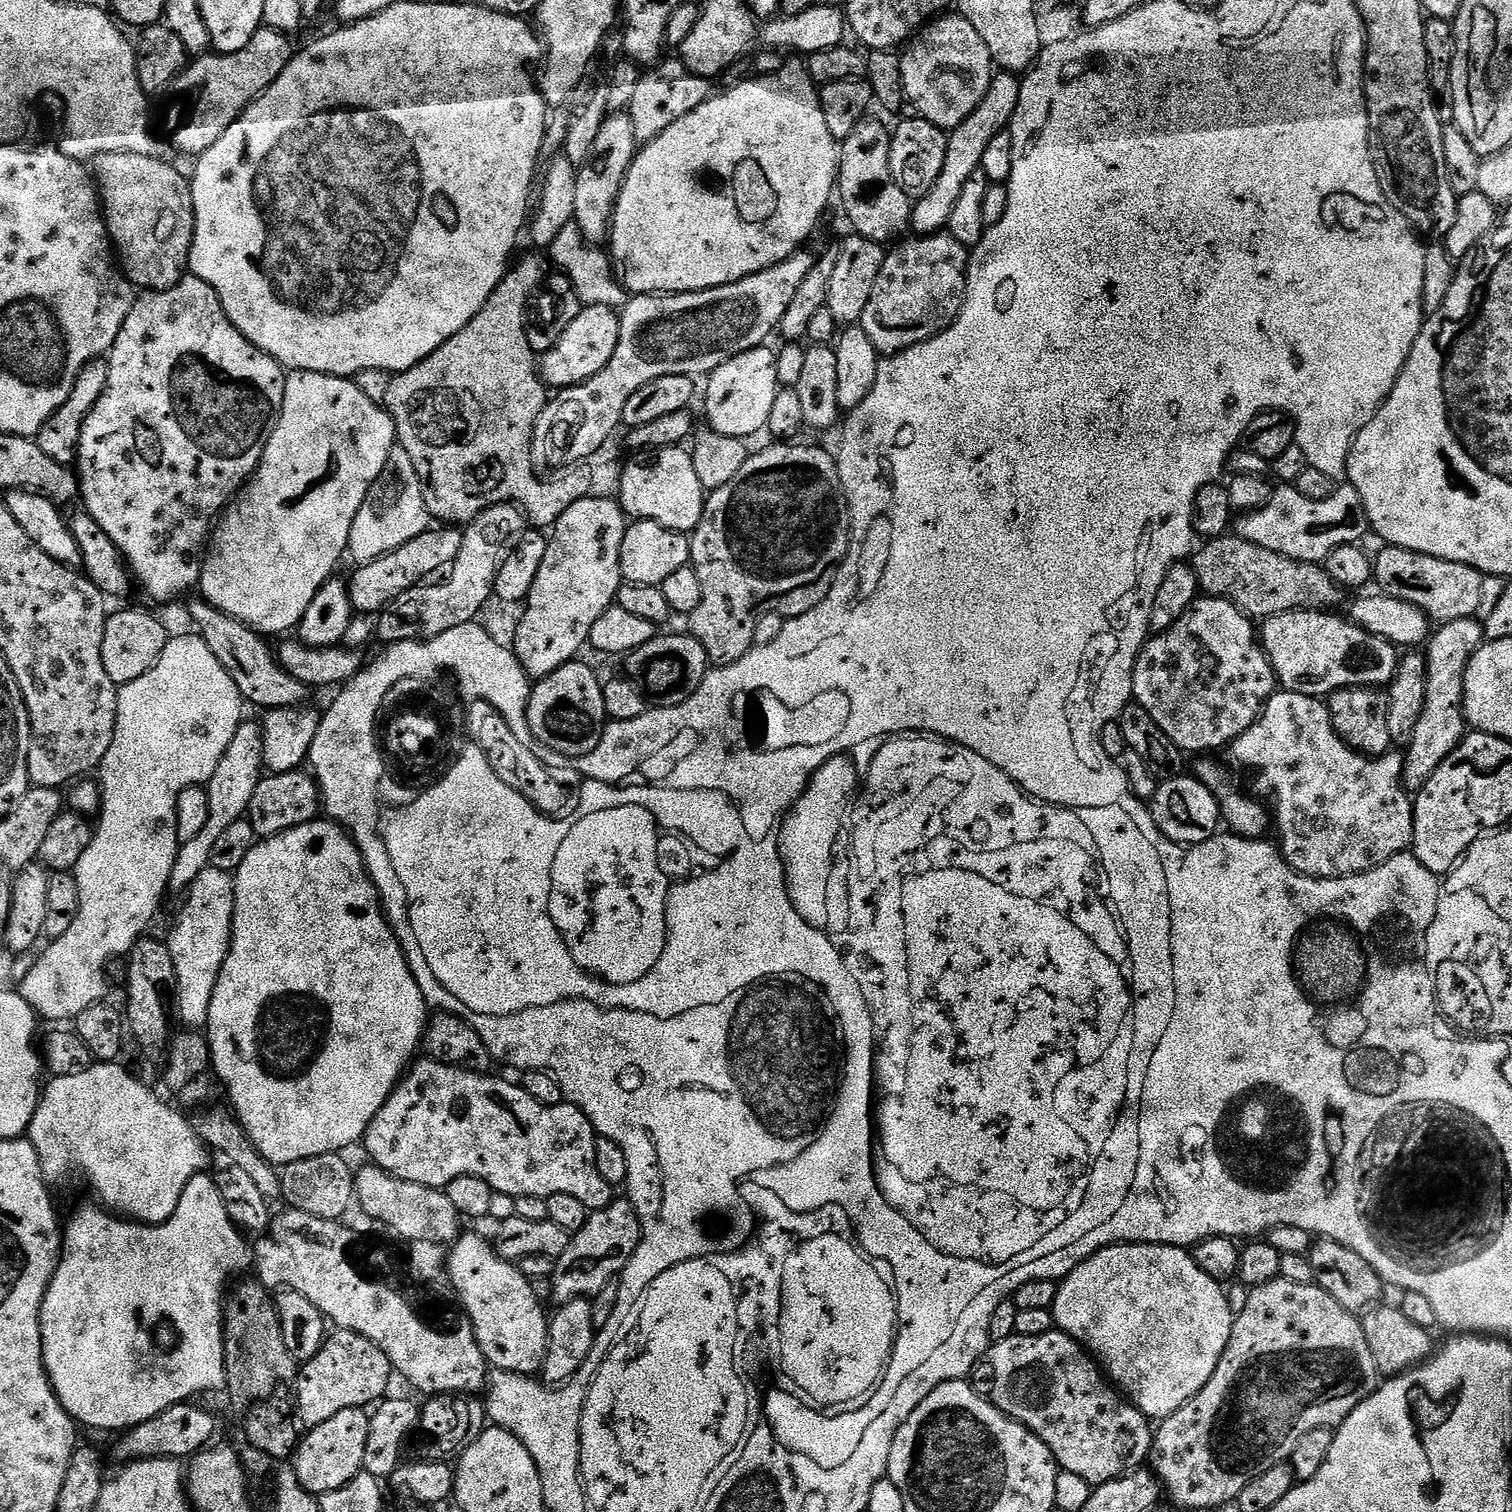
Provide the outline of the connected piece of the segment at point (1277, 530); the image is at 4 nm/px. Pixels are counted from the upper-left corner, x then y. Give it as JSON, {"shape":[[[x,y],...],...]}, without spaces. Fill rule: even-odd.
{"shape":[[[1350,483],[1337,487],[1336,493],[1326,498],[1326,502],[1313,502],[1311,498],[1298,494],[1294,486],[1280,486],[1273,491],[1266,506],[1253,512],[1243,513],[1235,521],[1234,532],[1246,542],[1254,542],[1254,546],[1266,546],[1266,550],[1274,550],[1274,554],[1289,556],[1307,564],[1320,564],[1328,557],[1330,550],[1347,544],[1360,544],[1363,536],[1369,535],[1370,525],[1366,510],[1362,506],[1362,498]]]}

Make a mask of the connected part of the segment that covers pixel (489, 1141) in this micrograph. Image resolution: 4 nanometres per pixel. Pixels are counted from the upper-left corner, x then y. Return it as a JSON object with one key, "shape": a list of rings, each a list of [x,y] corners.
{"shape":[[[417,1059],[401,1076],[400,1082],[390,1094],[390,1098],[382,1106],[382,1110],[378,1110],[378,1114],[374,1114],[370,1126],[364,1132],[362,1147],[368,1151],[369,1158],[367,1159],[373,1165],[396,1179],[443,1190],[447,1189],[450,1182],[454,1182],[454,1178],[473,1176],[474,1178],[482,1178],[482,1182],[489,1184],[493,1193],[499,1194],[501,1197],[515,1196],[523,1198],[523,1196],[540,1196],[539,1198],[547,1198],[554,1194],[570,1194],[573,1198],[578,1198],[578,1202],[582,1202],[582,1206],[586,1206],[589,1213],[602,1210],[606,1205],[612,1203],[614,1199],[614,1193],[612,1193],[614,1192],[613,1185],[608,1184],[606,1178],[602,1178],[602,1174],[598,1174],[598,1170],[594,1166],[596,1130],[591,1122],[588,1121],[588,1116],[582,1114],[582,1110],[578,1110],[573,1104],[567,1102],[558,1106],[542,1106],[542,1102],[534,1102],[534,1098],[530,1098],[530,1094],[526,1094],[526,1090],[521,1088],[519,1083],[512,1081],[511,1084],[510,1081],[496,1076],[497,1074],[467,1072],[464,1068],[455,1068],[437,1060],[420,1059]]]}

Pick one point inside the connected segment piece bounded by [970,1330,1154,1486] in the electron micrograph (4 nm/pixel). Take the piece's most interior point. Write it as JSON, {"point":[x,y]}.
{"point":[1049,1384]}

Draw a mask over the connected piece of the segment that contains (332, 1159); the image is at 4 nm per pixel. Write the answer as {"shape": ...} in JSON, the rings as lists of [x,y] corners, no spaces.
{"shape":[[[331,1152],[283,1165],[280,1172],[280,1196],[285,1200],[283,1203],[289,1208],[314,1214],[314,1218],[343,1221],[356,1195],[354,1168],[344,1158],[341,1153]]]}

